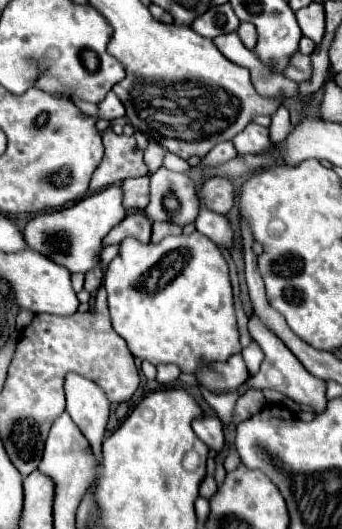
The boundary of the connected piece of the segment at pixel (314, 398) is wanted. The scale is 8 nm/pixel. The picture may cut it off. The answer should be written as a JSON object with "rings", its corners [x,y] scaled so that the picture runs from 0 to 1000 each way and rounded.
{"rings":[[[754,597],[731,601],[725,628],[731,628],[737,643],[754,647],[754,654],[766,658],[772,681],[766,681],[760,703],[743,715],[713,722],[719,737],[731,737],[731,733],[743,733],[743,737],[807,737],[807,741],[830,745],[836,752],[848,752],[871,764],[906,767],[918,775],[918,783],[942,783],[953,775],[953,722],[912,711],[906,703],[895,703],[895,696],[883,696],[877,681],[854,665],[842,665],[842,658],[819,647],[819,639],[807,639],[789,624],[772,620],[772,612],[754,605]]]}

